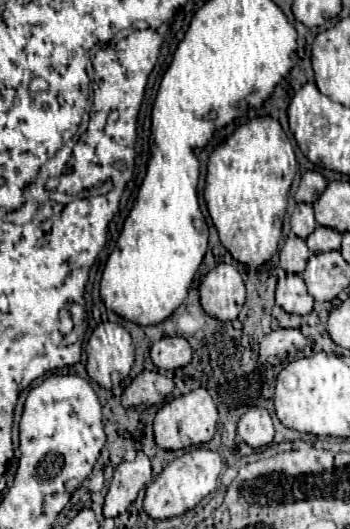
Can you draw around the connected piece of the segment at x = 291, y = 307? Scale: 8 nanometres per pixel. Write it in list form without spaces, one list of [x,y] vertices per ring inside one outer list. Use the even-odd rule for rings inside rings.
[[[285,273],[277,281],[277,305],[281,305],[287,313],[307,315],[313,309],[313,297],[307,293],[301,275]]]

